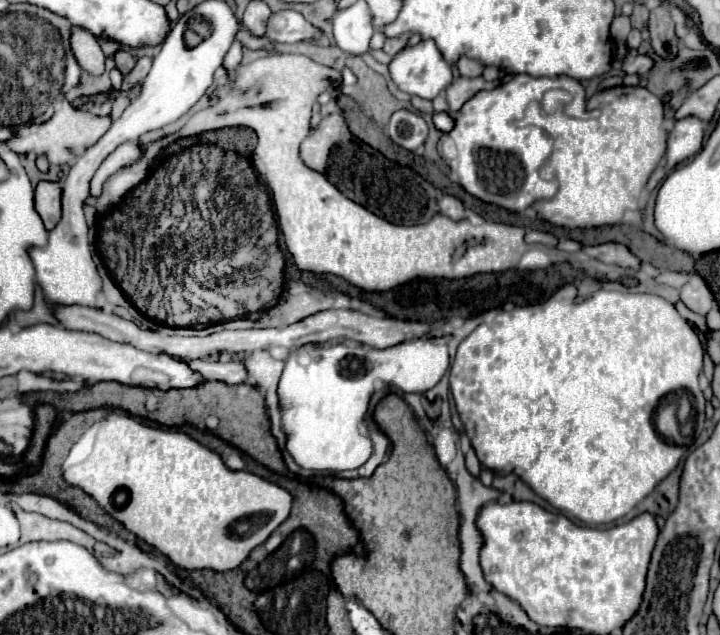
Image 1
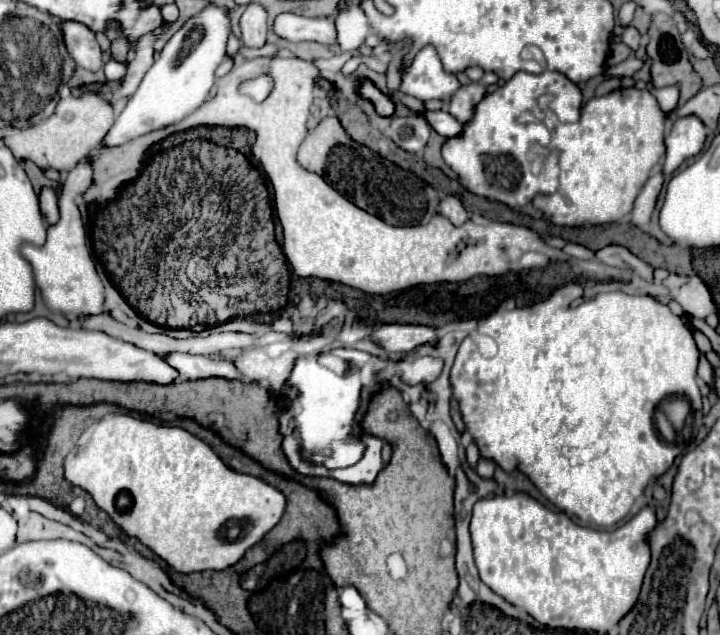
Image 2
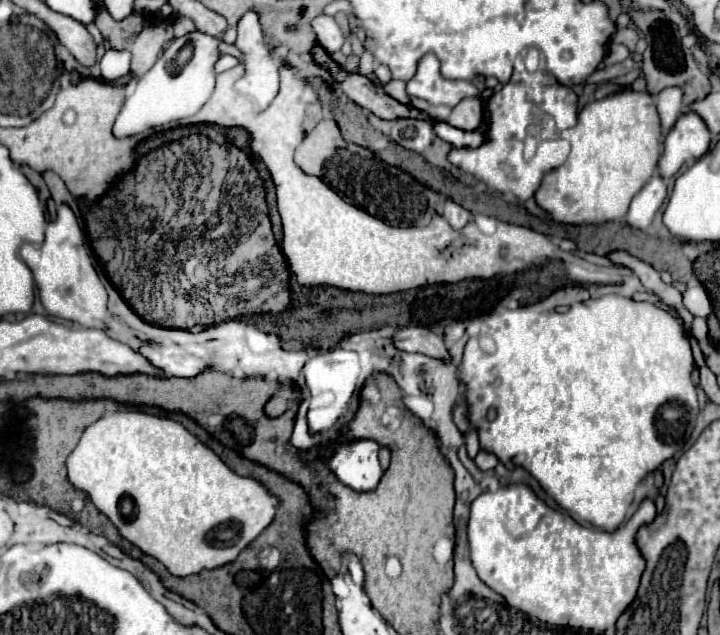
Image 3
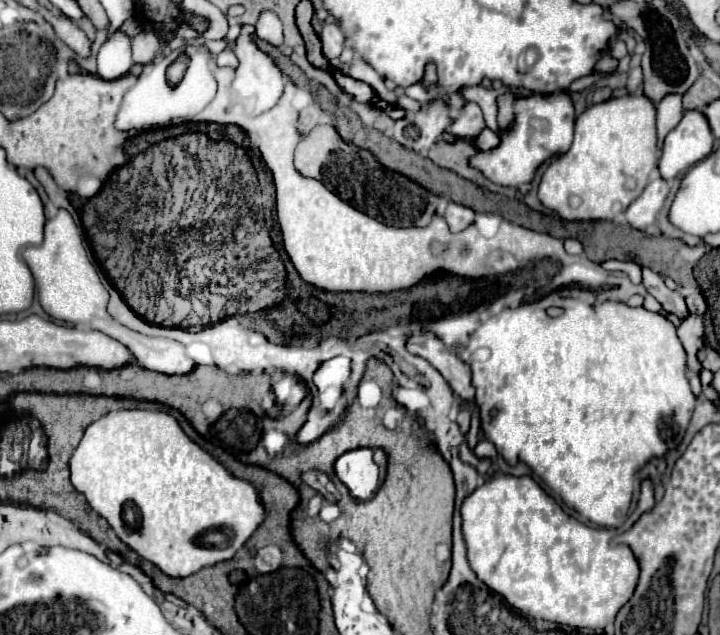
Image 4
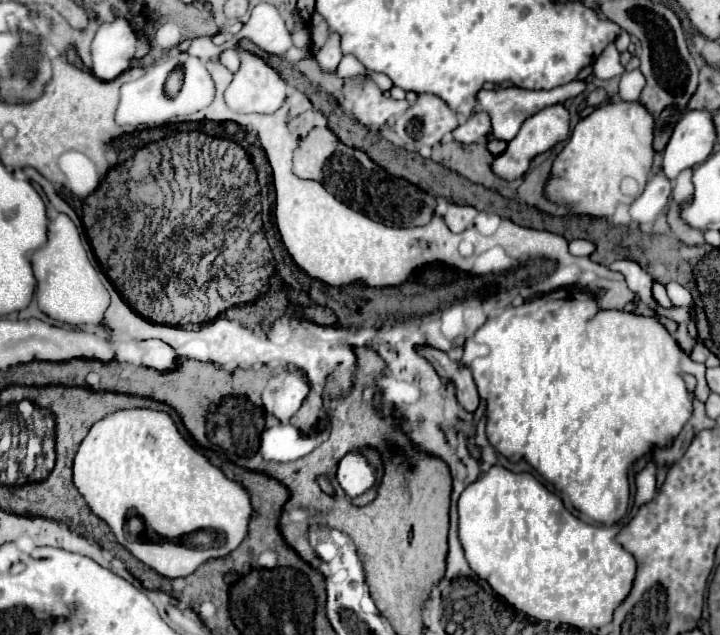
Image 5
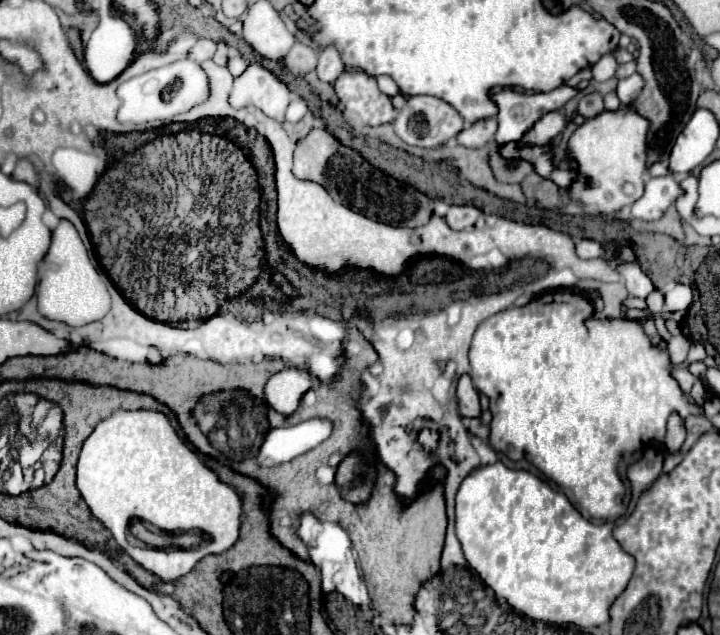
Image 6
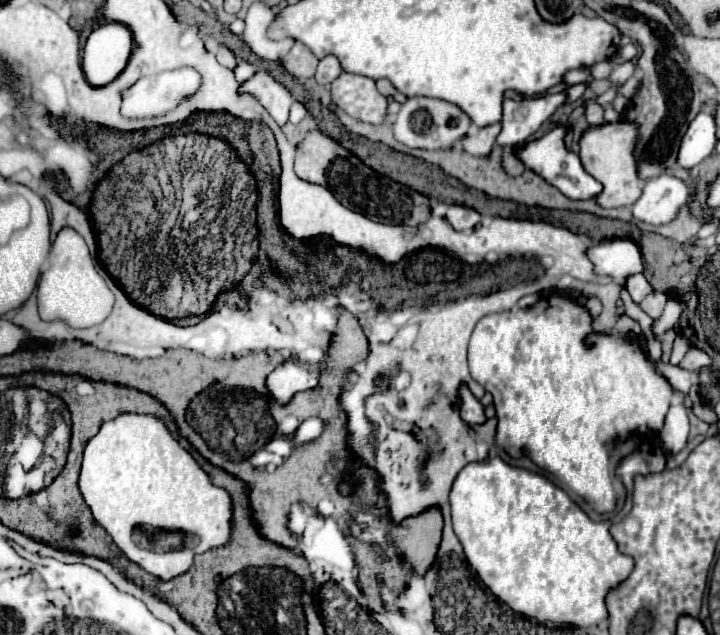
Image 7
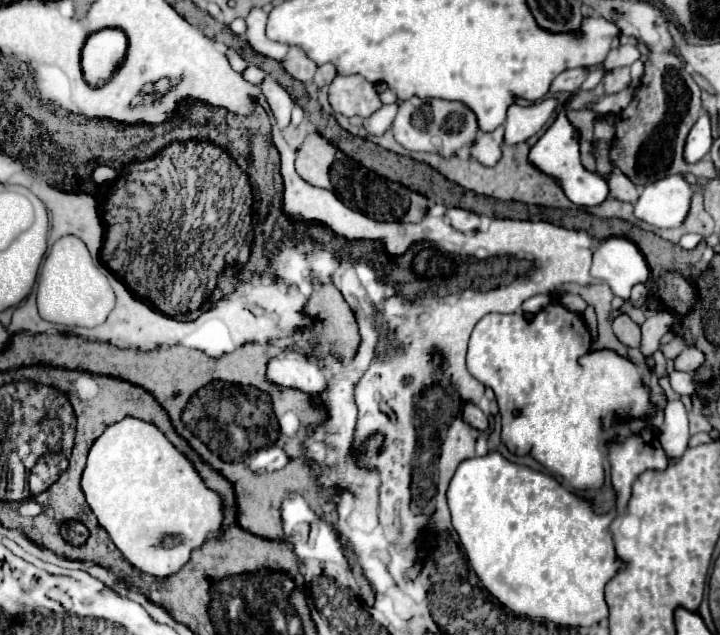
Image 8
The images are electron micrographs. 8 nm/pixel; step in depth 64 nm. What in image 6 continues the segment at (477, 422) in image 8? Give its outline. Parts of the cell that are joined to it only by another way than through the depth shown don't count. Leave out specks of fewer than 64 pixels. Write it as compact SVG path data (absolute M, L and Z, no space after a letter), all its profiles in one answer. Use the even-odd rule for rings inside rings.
M462 374L458 378L456 398L458 398L458 408L460 408L462 416L468 416L468 418L480 416L480 398L478 398L478 392L472 384L470 374Z

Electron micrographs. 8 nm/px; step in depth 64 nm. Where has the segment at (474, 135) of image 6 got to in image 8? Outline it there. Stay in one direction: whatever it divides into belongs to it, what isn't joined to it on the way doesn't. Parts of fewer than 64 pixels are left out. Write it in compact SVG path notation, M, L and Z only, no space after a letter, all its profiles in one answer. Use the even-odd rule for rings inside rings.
M498 126L498 130L492 130L490 134L478 134L478 138L468 146L470 156L482 162L484 166L494 166L502 154L500 152L502 134L504 134L504 126Z

